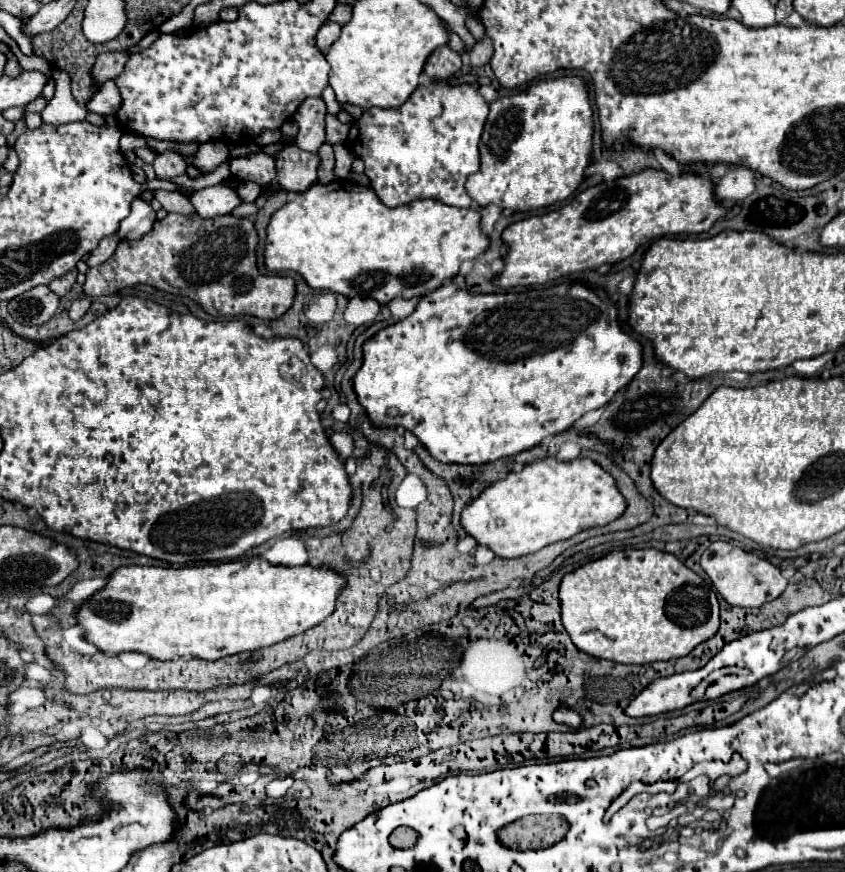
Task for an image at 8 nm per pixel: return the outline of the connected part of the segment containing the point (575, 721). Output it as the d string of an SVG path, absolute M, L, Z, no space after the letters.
M559 704L559 708L553 712L553 720L557 722L557 724L565 724L565 726L569 726L569 728L581 728L583 726L583 716L577 712L577 710L573 710L573 708L569 708L567 704Z

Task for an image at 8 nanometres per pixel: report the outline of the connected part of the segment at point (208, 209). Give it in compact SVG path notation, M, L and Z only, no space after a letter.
M223 184L193 192L191 202L193 202L193 206L201 218L215 218L221 214L229 214L235 206L241 204L237 192L223 186Z

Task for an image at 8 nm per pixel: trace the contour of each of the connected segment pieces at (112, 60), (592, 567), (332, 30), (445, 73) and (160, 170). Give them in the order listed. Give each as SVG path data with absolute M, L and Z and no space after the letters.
M103 52L97 56L97 66L93 66L93 76L99 82L113 80L117 74L123 72L127 60L129 60L127 52Z
M654 548L609 552L607 556L565 574L559 586L559 600L561 622L571 642L589 656L619 664L649 664L687 656L697 644L711 638L719 626L719 602L713 588L673 554Z
M325 22L319 32L317 32L317 46L325 52L341 34L341 24L335 24L335 22Z
M439 46L431 52L431 56L425 62L425 74L429 78L447 80L461 68L461 54L451 50L449 46Z
M169 150L169 152L157 154L157 158L155 158L155 162L153 162L153 170L155 170L157 178L161 178L161 180L171 180L171 178L175 178L175 176L185 174L187 164L185 164L185 160L183 160L183 156L181 156L179 152Z

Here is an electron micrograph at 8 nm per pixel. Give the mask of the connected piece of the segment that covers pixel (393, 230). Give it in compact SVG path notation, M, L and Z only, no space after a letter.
M333 180L329 184L313 184L309 190L301 192L301 194L293 194L287 204L283 204L277 212L271 214L269 224L267 224L267 238L265 238L265 250L263 250L263 258L265 258L265 268L271 272L283 272L283 270L293 270L299 272L303 276L303 280L307 282L309 288L313 290L331 290L335 294L343 294L345 298L353 298L353 296L363 296L363 298L375 298L381 304L387 304L389 300L393 300L395 296L403 296L403 298L413 298L413 296L423 296L431 290L435 290L437 286L441 286L445 280L451 280L457 272L463 260L475 260L477 256L481 256L487 246L489 246L489 238L481 232L479 226L479 212L473 208L453 208L453 206L445 206L441 202L435 200L413 200L407 206L397 206L397 208L389 208L385 206L375 194L373 190L369 190L367 186L361 186L357 182L351 180Z

